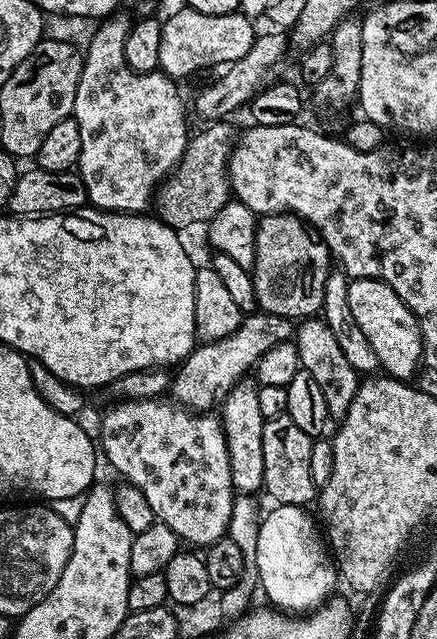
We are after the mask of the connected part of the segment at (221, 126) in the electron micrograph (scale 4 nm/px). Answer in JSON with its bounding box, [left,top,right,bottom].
[153,121,237,231]

